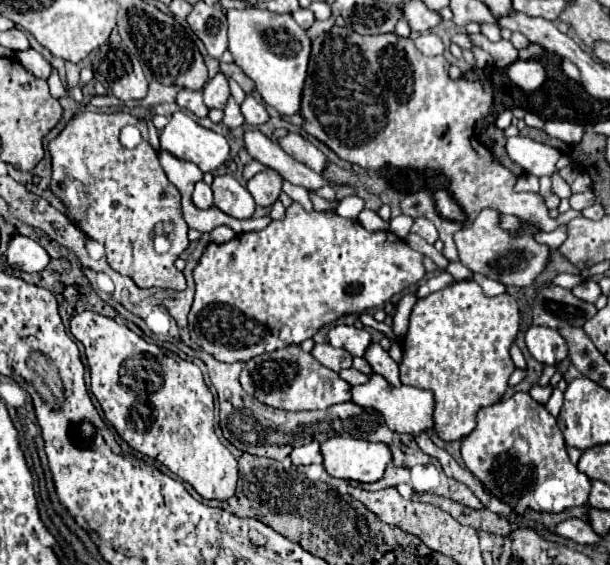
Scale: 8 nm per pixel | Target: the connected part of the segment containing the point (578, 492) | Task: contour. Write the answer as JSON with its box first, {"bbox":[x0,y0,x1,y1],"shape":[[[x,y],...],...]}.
{"bbox":[460,393,590,513],"shape":[[[514,393],[510,399],[482,407],[478,425],[464,437],[460,453],[484,489],[514,513],[562,513],[568,507],[588,503],[590,479],[570,463],[556,419],[528,393]]]}

